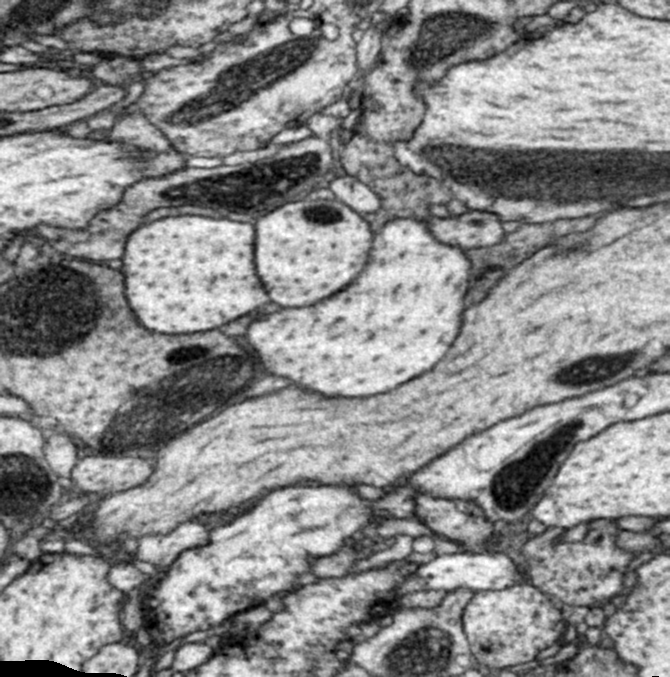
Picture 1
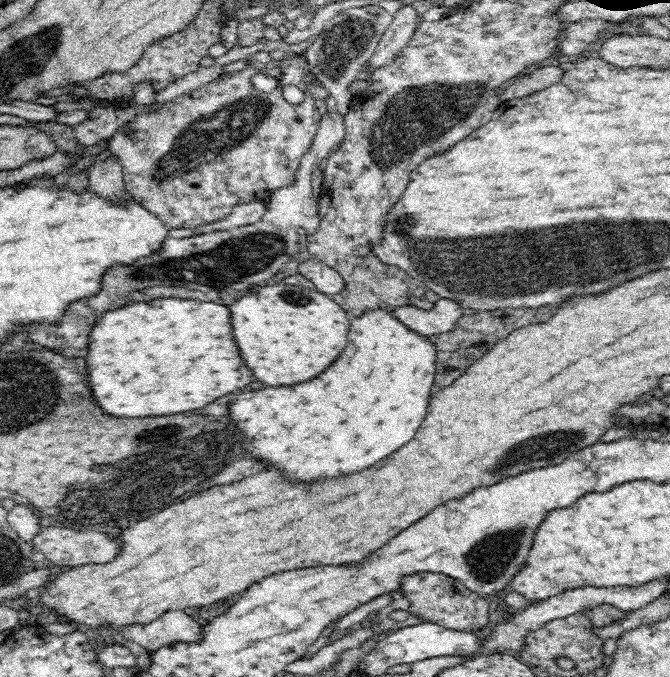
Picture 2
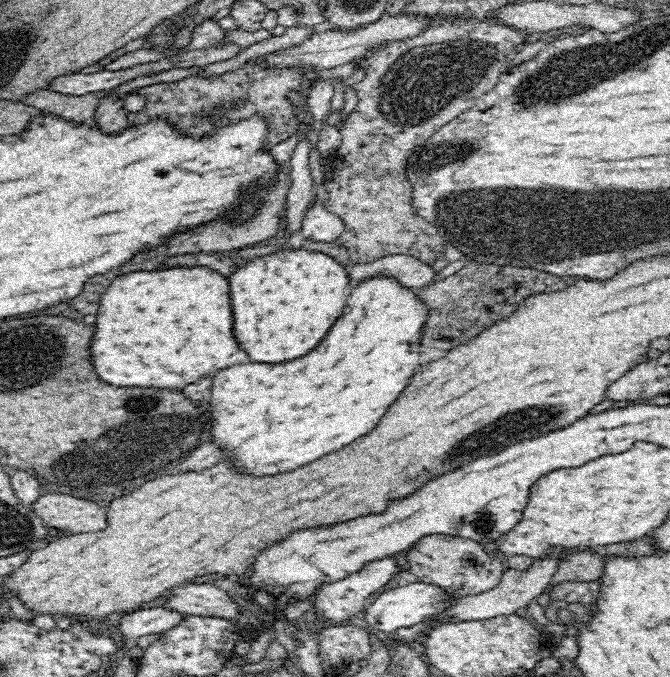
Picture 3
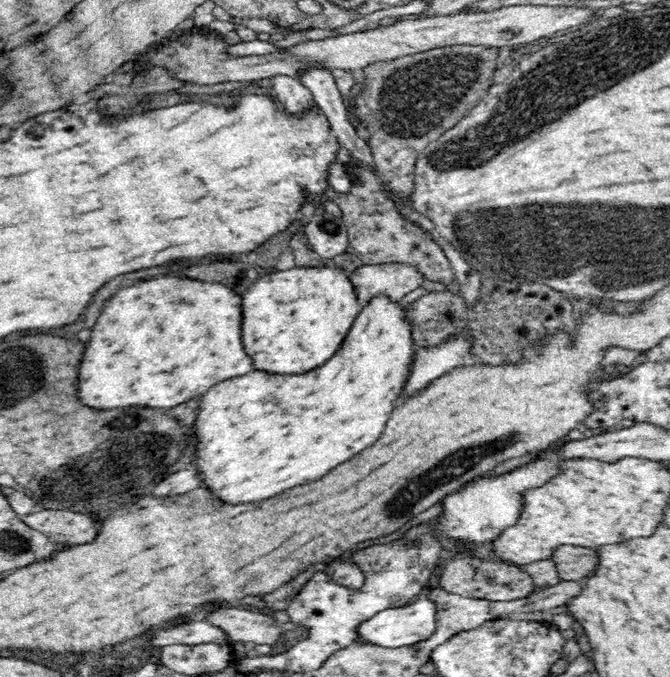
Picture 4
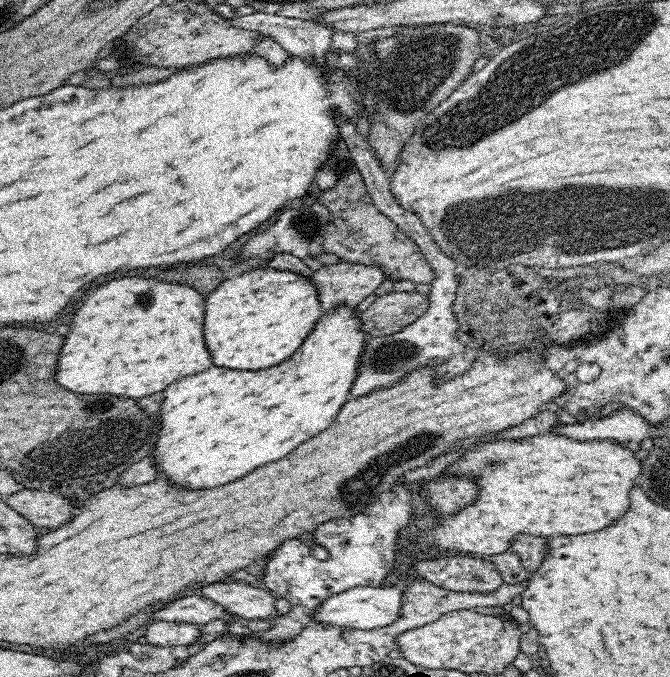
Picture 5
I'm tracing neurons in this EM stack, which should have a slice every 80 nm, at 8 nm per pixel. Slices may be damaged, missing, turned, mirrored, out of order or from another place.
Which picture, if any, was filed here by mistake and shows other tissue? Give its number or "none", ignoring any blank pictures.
none

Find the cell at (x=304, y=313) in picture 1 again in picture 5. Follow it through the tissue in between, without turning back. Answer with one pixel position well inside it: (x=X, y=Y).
(x=217, y=423)

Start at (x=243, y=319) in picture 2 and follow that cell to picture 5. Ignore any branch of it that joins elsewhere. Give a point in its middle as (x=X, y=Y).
(x=256, y=321)

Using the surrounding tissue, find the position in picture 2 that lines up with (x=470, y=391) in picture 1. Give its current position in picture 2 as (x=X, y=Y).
(x=448, y=459)

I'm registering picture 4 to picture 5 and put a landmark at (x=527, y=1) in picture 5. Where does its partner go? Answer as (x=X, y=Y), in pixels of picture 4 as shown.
(x=548, y=13)

